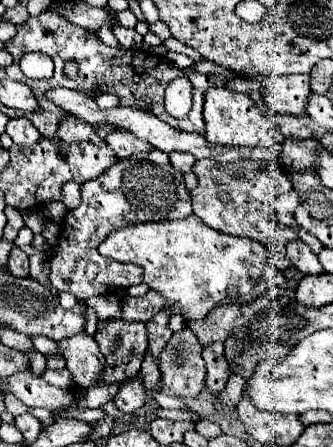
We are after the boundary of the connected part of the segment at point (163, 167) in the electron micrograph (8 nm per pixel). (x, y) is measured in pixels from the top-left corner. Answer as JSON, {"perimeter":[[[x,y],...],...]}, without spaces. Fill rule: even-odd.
{"perimeter":[[[153,150],[145,154],[145,158],[125,158],[117,162],[117,166],[111,166],[101,174],[99,178],[93,178],[85,184],[81,184],[81,204],[75,210],[69,210],[61,232],[59,232],[59,242],[57,248],[49,256],[49,282],[59,290],[59,292],[71,292],[73,296],[87,300],[97,294],[113,294],[119,290],[125,290],[133,284],[143,282],[143,269],[135,264],[119,264],[113,262],[97,252],[99,244],[115,230],[125,228],[129,224],[139,224],[139,222],[161,222],[161,220],[181,220],[191,216],[191,196],[185,188],[183,174],[177,172],[169,164],[169,156],[161,150]]]}

